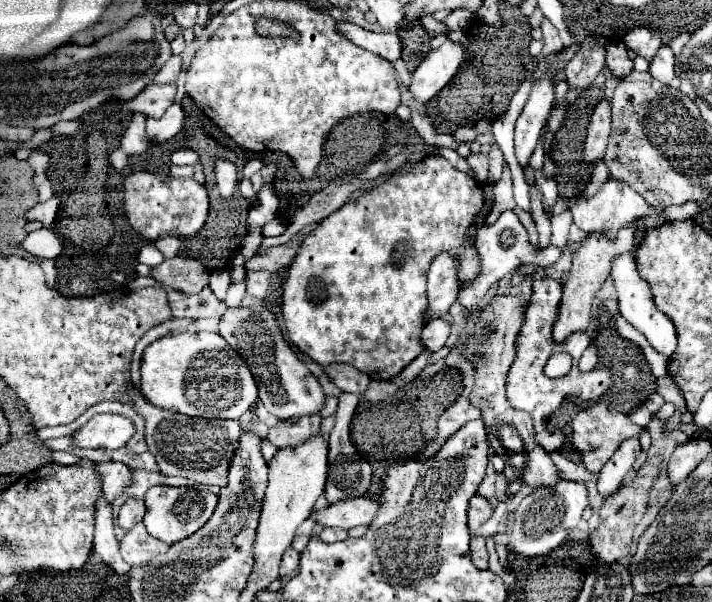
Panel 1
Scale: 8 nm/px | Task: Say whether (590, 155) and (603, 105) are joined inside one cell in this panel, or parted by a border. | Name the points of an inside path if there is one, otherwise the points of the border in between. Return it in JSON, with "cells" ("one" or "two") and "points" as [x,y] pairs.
{"cells":"one","points":[[604,126]]}

